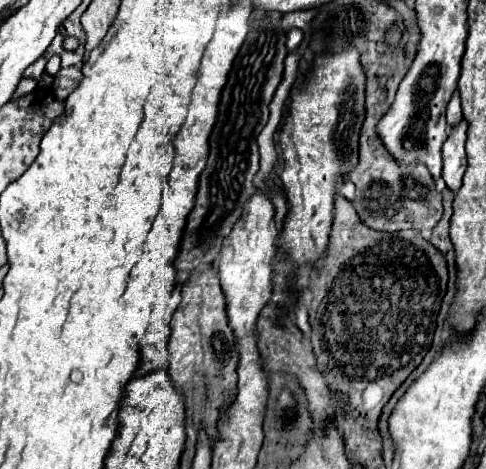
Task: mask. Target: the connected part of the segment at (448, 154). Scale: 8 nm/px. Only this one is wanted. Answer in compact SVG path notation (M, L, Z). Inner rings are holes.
M460 120L456 126L450 128L450 134L442 146L442 178L448 188L458 190L462 184L462 176L466 172L466 132L468 122Z

